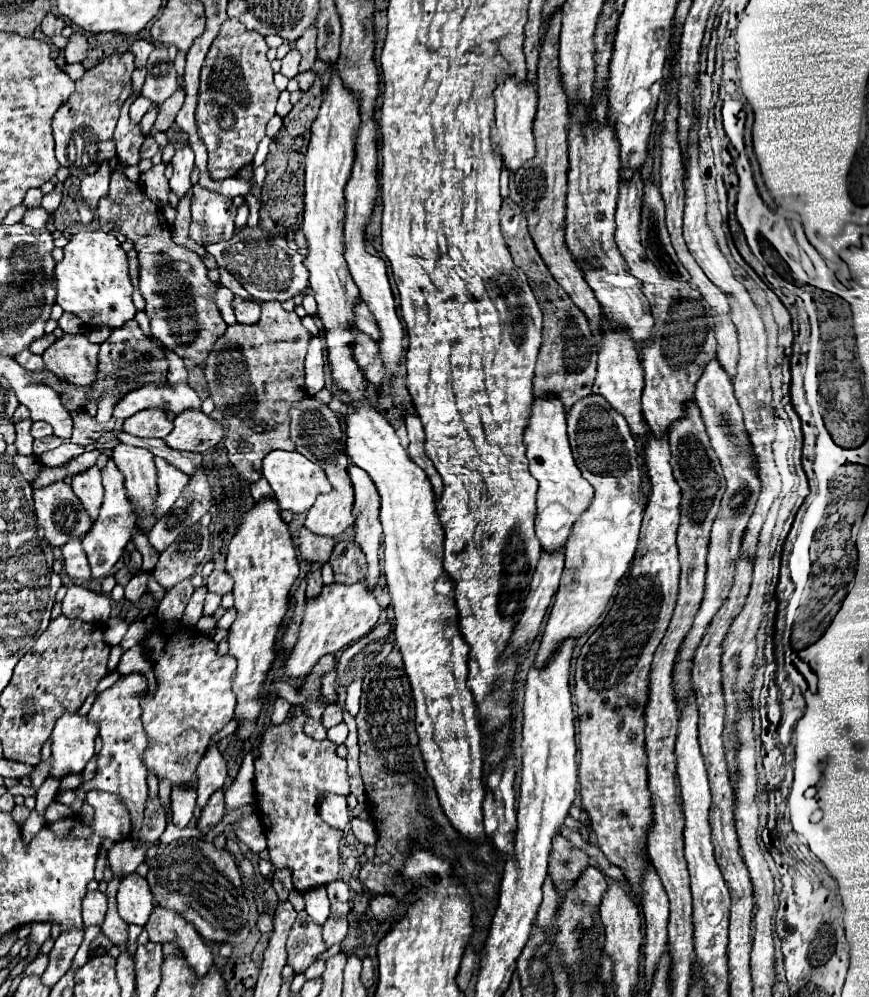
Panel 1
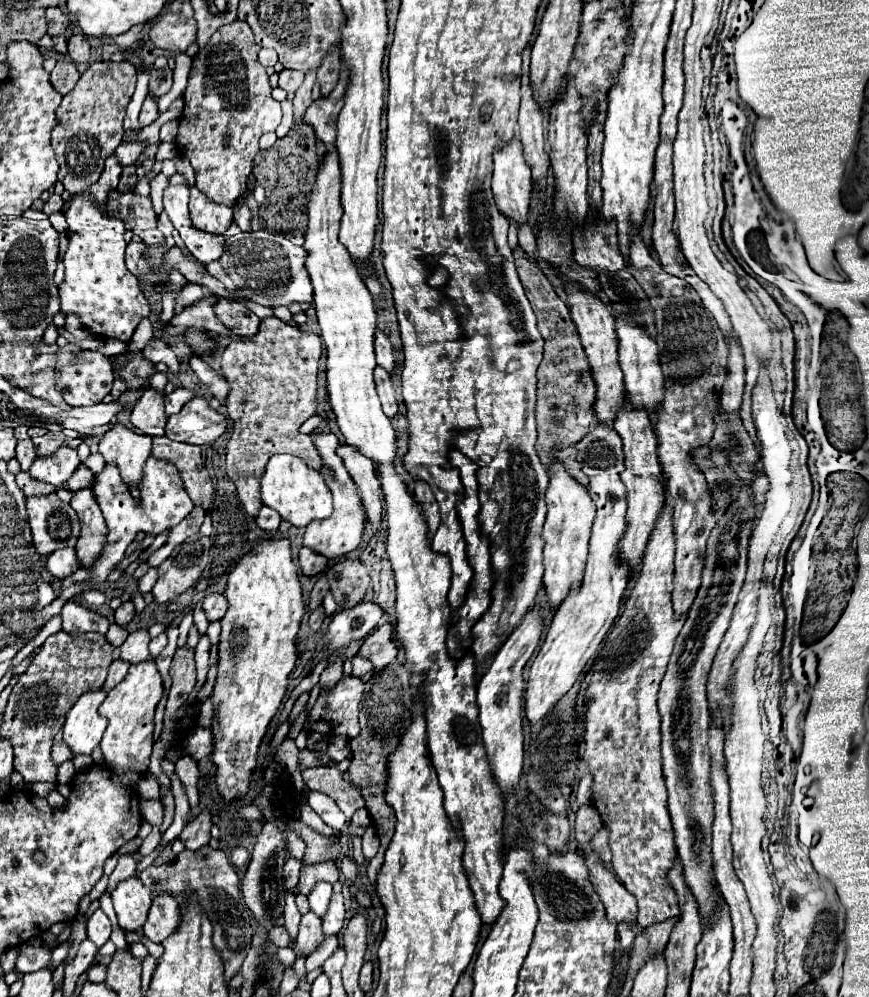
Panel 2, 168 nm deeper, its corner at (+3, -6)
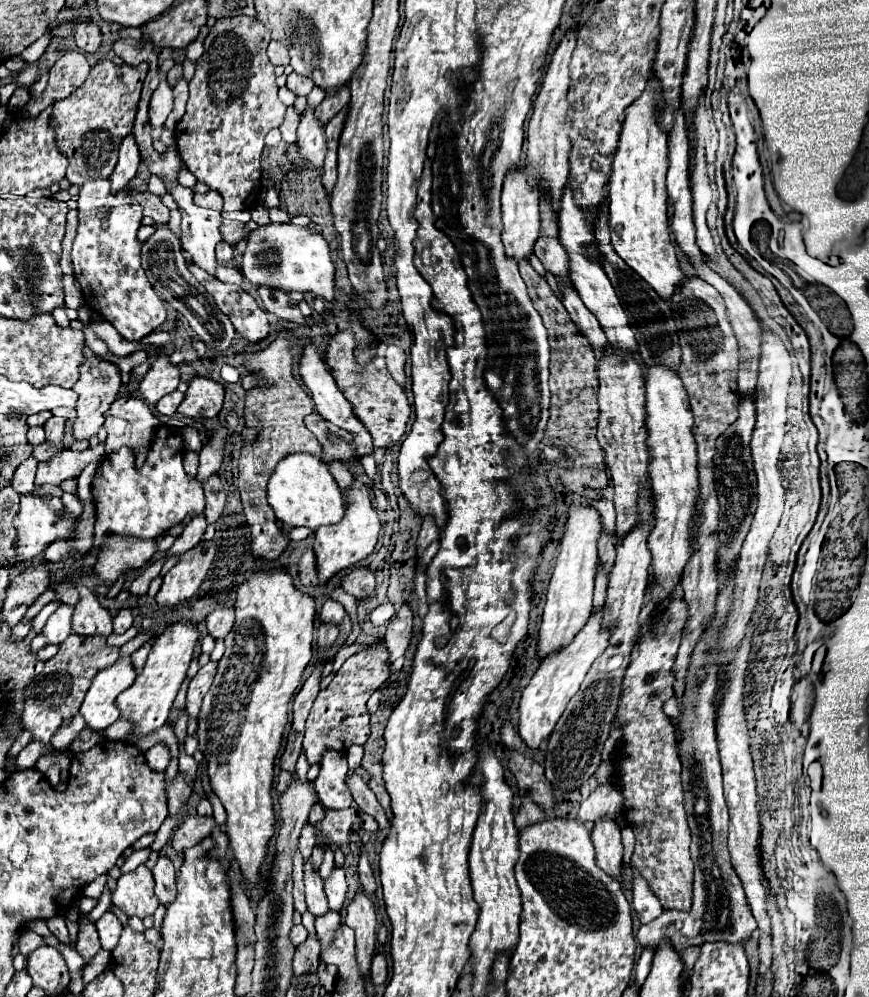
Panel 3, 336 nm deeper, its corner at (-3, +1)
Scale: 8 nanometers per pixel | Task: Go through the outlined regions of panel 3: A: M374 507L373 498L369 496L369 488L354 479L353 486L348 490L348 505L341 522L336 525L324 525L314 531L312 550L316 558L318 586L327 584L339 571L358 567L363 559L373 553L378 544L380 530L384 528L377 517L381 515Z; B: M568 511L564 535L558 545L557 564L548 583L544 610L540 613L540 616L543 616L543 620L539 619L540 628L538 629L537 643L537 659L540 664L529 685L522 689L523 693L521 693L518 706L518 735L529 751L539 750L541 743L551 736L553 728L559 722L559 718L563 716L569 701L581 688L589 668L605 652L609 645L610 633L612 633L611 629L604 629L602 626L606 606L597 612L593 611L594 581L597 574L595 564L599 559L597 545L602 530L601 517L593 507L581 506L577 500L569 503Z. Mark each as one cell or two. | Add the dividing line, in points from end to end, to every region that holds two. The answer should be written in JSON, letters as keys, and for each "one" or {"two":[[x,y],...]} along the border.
{"A":"one","B":{"two":[[593,611],[570,643],[539,660]]}}

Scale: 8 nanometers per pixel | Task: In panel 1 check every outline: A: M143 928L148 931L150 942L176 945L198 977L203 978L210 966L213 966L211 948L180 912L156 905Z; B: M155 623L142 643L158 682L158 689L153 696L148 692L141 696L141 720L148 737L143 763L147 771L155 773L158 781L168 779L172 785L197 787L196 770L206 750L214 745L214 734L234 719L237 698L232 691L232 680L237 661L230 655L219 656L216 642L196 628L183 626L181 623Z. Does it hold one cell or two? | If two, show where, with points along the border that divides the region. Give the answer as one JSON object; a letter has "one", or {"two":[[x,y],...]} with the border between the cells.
{"A":"one","B":"one"}

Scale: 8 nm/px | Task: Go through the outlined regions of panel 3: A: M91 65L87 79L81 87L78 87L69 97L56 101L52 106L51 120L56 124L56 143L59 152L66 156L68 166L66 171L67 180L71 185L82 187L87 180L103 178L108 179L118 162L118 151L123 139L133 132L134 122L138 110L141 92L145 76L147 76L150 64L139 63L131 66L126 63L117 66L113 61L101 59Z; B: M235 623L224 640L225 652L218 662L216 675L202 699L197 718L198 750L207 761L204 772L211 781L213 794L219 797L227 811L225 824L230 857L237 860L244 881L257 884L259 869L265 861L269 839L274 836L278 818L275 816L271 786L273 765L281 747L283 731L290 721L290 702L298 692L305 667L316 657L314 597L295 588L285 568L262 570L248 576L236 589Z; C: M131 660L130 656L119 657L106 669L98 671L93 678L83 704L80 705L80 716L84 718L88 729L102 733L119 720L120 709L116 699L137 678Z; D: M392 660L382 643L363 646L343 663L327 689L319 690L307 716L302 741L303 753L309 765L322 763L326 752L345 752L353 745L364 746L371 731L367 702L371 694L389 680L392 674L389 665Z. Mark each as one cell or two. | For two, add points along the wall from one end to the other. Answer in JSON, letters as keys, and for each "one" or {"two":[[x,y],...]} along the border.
{"A":"one","B":"one","C":"one","D":"one"}

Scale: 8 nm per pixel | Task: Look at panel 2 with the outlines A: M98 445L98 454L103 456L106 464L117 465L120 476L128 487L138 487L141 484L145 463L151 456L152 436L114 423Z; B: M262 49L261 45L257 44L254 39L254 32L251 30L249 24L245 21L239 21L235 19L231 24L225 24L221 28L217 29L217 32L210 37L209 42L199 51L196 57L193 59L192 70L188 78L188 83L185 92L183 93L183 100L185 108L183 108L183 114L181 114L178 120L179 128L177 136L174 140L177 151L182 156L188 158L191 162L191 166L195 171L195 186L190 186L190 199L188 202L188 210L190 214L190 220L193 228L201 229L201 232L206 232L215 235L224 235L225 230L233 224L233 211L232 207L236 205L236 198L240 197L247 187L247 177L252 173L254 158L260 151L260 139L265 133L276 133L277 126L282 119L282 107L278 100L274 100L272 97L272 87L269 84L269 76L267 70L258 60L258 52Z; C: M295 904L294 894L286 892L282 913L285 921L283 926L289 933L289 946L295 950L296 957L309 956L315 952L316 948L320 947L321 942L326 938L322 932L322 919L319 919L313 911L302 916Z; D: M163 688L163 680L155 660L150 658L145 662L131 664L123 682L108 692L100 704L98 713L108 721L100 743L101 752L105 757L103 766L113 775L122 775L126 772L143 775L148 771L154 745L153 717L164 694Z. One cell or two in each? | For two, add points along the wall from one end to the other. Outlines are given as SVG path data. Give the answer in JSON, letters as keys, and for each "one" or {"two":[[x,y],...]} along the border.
{"A":"one","B":{"two":[[195,185],[210,199],[231,207]]},"C":{"two":[[302,916],[299,920],[297,934],[292,946]]},"D":"one"}

